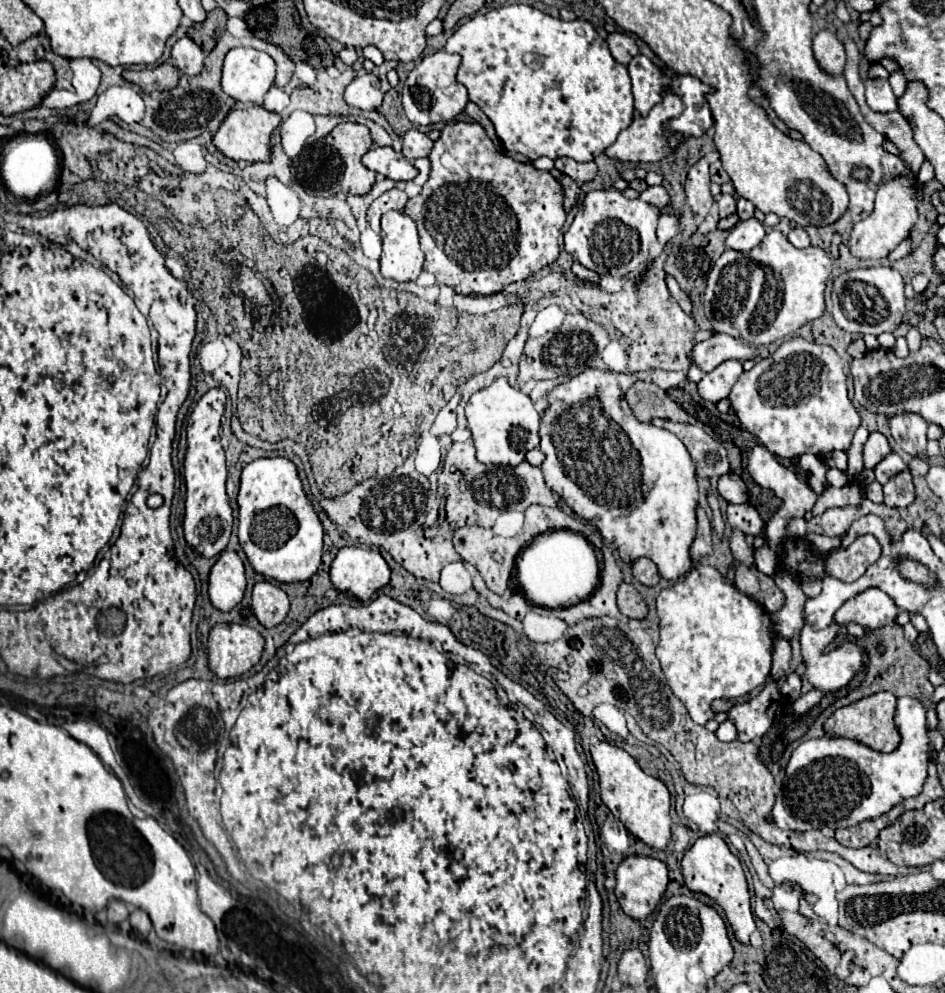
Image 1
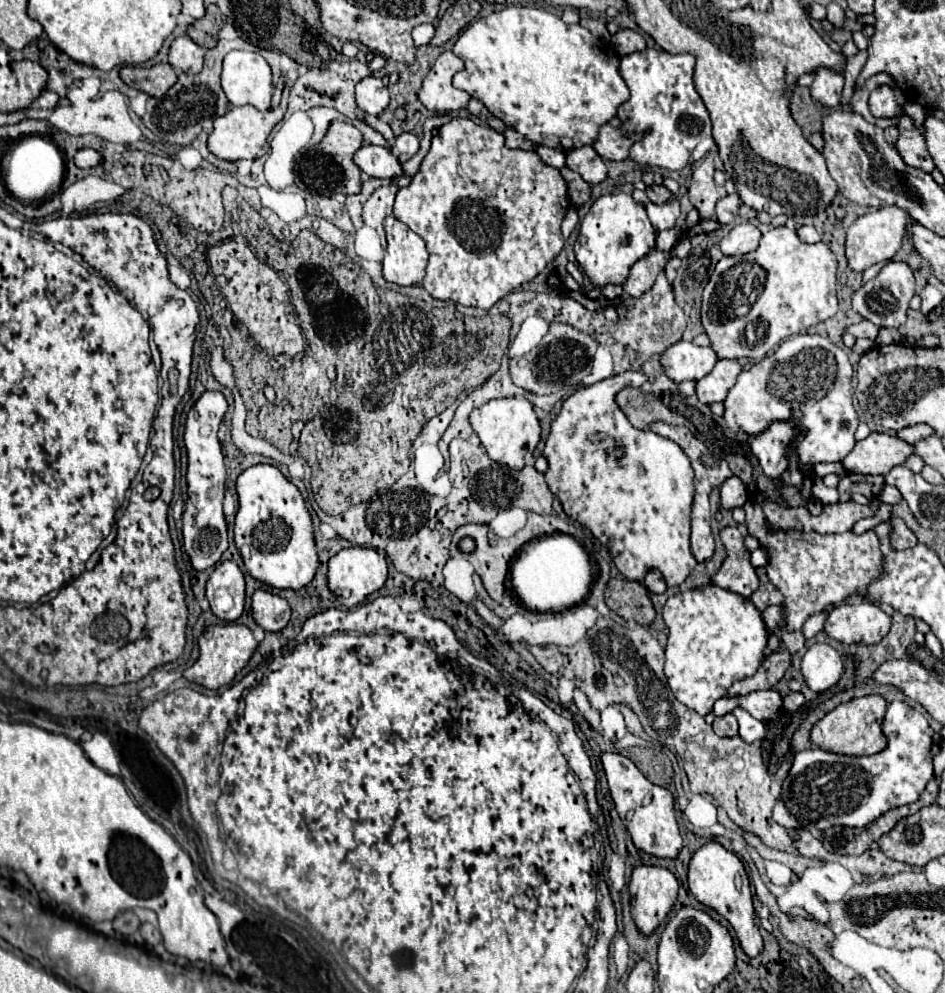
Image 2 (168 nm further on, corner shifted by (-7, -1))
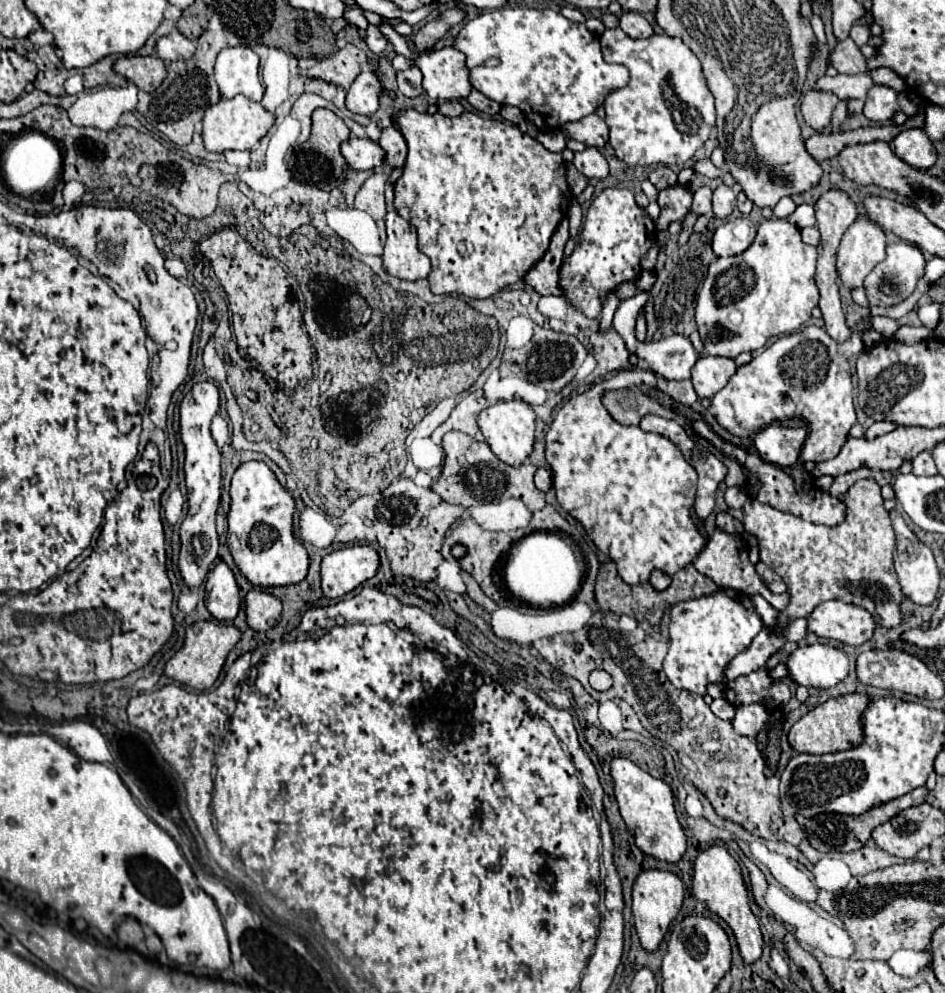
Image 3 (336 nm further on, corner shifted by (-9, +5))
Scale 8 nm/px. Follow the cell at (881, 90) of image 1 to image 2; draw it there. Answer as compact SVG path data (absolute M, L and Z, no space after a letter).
M881 85L875 91L871 91L869 95L869 109L873 113L873 117L883 117L883 119L891 119L895 117L895 113L901 109L895 101L893 89L889 85Z

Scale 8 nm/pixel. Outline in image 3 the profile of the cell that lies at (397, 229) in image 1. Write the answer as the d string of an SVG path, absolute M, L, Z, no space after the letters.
M393 207L385 215L387 243L383 253L383 269L399 279L417 281L431 273L431 261L417 247L417 229L405 221Z

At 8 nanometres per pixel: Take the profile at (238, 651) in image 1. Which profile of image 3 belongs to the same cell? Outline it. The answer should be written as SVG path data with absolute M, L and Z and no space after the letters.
M199 621L187 629L185 645L173 659L167 661L165 675L171 679L177 679L193 689L209 689L221 675L225 659L235 649L239 639L241 639L241 631L233 625L225 625L225 623L217 623L217 621Z

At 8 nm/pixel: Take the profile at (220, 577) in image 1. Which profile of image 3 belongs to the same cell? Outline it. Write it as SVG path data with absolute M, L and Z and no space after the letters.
M217 563L207 575L205 605L209 613L219 621L233 621L241 607L239 585L227 563Z

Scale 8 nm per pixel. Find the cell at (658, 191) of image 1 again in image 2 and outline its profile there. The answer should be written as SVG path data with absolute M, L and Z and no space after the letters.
M673 197L673 199L671 199L669 203L665 203L665 205L649 203L649 205L647 205L647 215L649 215L651 225L653 225L657 231L673 229L673 227L675 227L675 221L679 219L679 199Z

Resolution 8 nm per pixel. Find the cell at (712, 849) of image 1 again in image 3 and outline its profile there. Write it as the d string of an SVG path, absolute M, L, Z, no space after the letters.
M711 845L709 849L701 851L695 857L695 863L693 863L693 895L699 901L707 903L707 907L713 913L717 913L733 929L733 935L737 939L737 945L739 945L739 951L741 951L741 957L743 957L745 963L753 963L761 957L763 935L761 935L761 929L759 929L759 921L757 921L753 909L751 909L749 891L747 891L747 885L743 881L741 867L723 845Z

